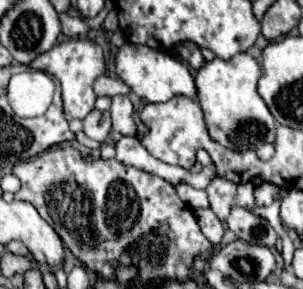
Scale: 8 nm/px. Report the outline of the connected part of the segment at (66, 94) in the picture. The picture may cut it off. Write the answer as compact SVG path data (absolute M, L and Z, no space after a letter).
M66 40L56 44L52 50L40 54L36 60L30 64L36 70L48 72L54 78L60 80L62 86L62 102L64 102L64 118L66 120L84 120L92 110L96 102L96 94L92 90L92 84L98 76L104 74L104 52L100 46L96 46L90 40Z

